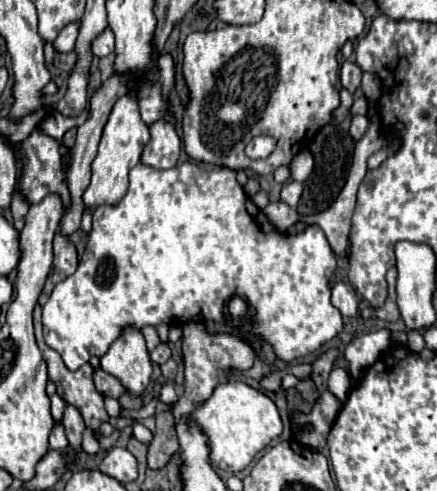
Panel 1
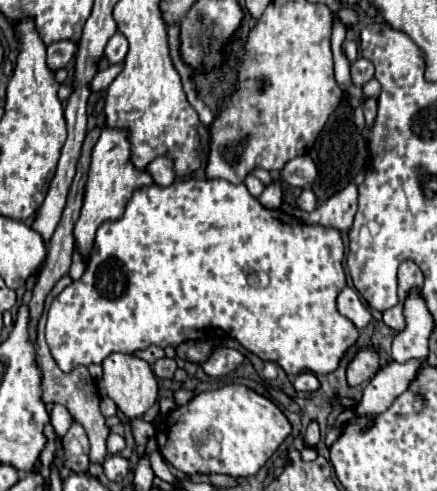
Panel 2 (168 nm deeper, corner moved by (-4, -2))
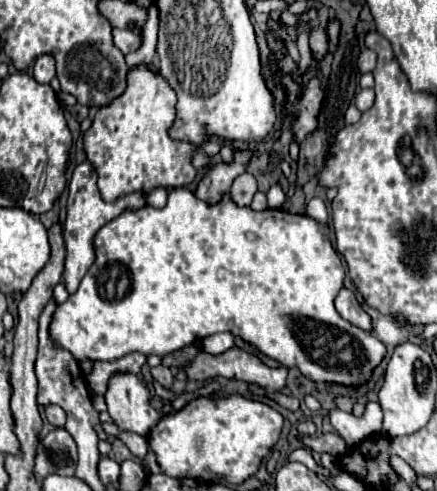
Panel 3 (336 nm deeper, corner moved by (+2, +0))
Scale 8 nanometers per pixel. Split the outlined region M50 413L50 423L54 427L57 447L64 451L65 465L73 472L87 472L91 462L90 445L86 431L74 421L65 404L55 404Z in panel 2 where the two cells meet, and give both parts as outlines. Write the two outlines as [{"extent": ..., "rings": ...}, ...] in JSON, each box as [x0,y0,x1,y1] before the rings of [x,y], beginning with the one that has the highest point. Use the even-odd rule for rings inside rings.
[{"extent":[50,404,74,449],"rings":[[[55,404],[50,413],[50,423],[54,427],[56,436],[57,447],[60,449],[62,446],[62,438],[66,435],[68,429],[72,426],[74,418],[70,415],[65,404]]]},{"extent":[60,421,91,472],"rings":[[[77,421],[72,422],[72,426],[62,438],[60,450],[64,451],[64,461],[68,468],[73,472],[87,472],[91,462],[89,439],[84,427]]]}]

